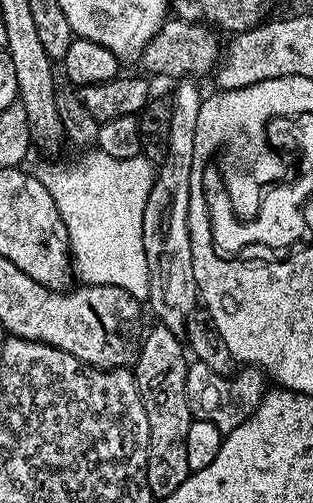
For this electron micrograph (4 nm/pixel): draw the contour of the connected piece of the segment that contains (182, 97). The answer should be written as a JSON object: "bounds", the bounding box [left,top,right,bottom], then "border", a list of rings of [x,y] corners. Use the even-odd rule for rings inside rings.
{"bounds":[143,78,203,337],"border":[[[189,78],[182,79],[181,84],[173,92],[173,100],[169,104],[169,127],[167,129],[167,139],[165,141],[165,158],[160,161],[159,167],[156,169],[153,177],[153,185],[151,186],[151,194],[145,203],[143,210],[143,240],[144,250],[147,254],[147,270],[149,271],[149,298],[147,301],[148,307],[153,307],[153,312],[158,316],[160,323],[167,330],[171,330],[171,334],[179,337],[185,336],[185,327],[189,321],[189,317],[193,315],[199,304],[199,293],[197,291],[197,283],[195,282],[195,262],[191,258],[191,234],[189,233],[189,191],[191,190],[191,162],[195,158],[195,126],[199,122],[199,110],[203,99],[203,92],[196,88],[194,81]]]}

